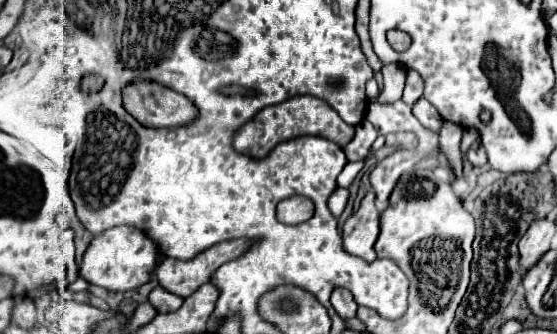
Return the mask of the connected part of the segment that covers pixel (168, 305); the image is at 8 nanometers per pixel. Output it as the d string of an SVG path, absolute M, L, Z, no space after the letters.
M157 286L151 294L149 294L149 302L157 312L175 312L179 310L179 306L183 304L183 298L177 294L167 292L165 288Z

